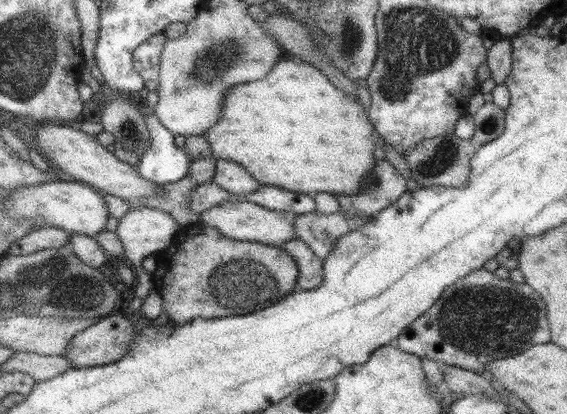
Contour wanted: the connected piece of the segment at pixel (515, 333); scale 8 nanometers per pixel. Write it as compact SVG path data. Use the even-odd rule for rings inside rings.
M479 268L459 279L454 285L445 288L435 303L399 332L392 344L419 359L427 358L440 365L447 364L479 372L483 371L485 363L518 355L531 345L549 342L550 329L546 317L546 305L541 296L525 283L498 279L485 268Z

